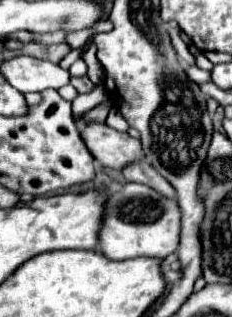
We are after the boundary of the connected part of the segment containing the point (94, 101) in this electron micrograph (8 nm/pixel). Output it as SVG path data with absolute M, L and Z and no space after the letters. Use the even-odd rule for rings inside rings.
M101 83L95 85L95 89L93 89L91 93L79 95L79 97L71 103L71 105L73 105L73 117L75 117L75 121L79 121L79 115L81 115L83 111L93 109L95 105L99 105L99 103L105 101L105 99L107 99L107 93L105 93L105 89L103 89Z

